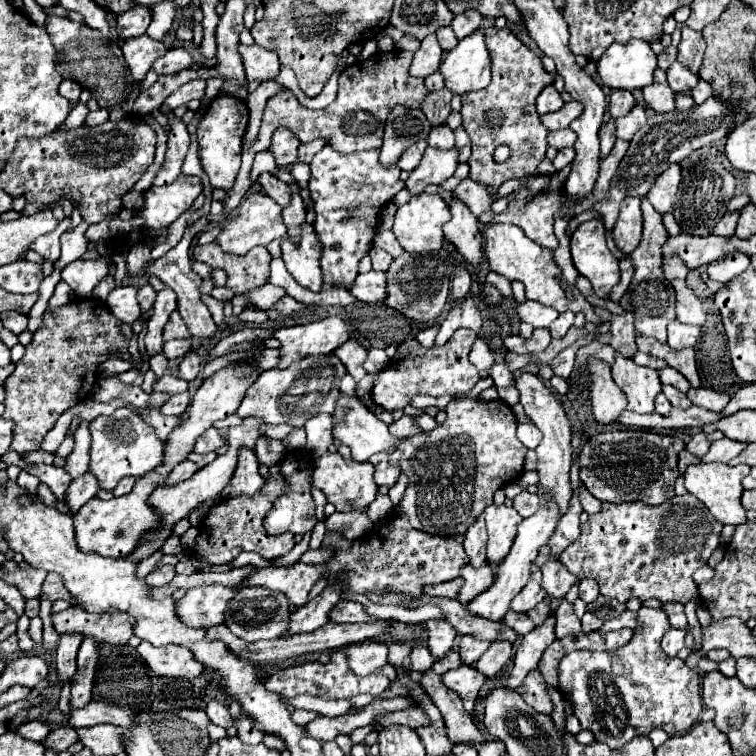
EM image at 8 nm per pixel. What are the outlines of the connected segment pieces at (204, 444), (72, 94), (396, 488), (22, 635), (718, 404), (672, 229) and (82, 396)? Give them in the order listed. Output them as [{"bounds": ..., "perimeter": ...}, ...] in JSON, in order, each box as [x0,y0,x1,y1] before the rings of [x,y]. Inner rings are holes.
[{"bounds":[194,426,224,454],"perimeter":[[[212,426],[212,428],[208,428],[208,430],[196,440],[196,448],[194,448],[194,452],[196,452],[196,454],[206,454],[206,452],[212,452],[212,450],[220,448],[222,444],[224,444],[224,440],[222,440],[218,428]]]},{"bounds":[58,80,82,102],"perimeter":[[[64,80],[64,82],[60,84],[58,92],[60,92],[64,98],[68,98],[70,102],[78,102],[82,88],[80,88],[80,84],[74,82],[74,80]]]},{"bounds":[388,474,406,506],"perimeter":[[[400,474],[398,482],[396,482],[396,484],[390,488],[390,492],[388,492],[388,496],[390,496],[390,500],[392,500],[394,506],[400,502],[400,498],[402,498],[402,494],[404,494],[404,488],[406,488],[406,476]]]},{"bounds":[18,616,36,652],"perimeter":[[[20,616],[18,618],[18,640],[20,640],[20,650],[24,650],[24,652],[32,652],[34,650],[34,646],[36,646],[36,642],[30,638],[30,634],[28,634],[28,622],[30,622],[30,618],[28,616]]]},{"bounds":[686,388,730,412],"perimeter":[[[690,388],[690,390],[686,392],[686,396],[688,396],[688,400],[690,400],[692,404],[702,406],[702,408],[712,410],[712,412],[722,410],[722,408],[728,404],[728,400],[730,400],[728,394],[720,394],[720,392],[708,390],[708,388],[698,388],[698,390]]]},{"bounds":[662,213,683,237],"perimeter":[[[672,213],[663,214],[662,221],[663,221],[663,224],[664,224],[666,230],[668,230],[670,237],[677,236],[677,235],[683,233],[683,230],[676,222]]]},{"bounds":[2,298,136,454],"perimeter":[[[98,298],[74,300],[76,304],[66,304],[44,314],[42,326],[34,332],[32,342],[26,346],[26,354],[16,362],[14,372],[4,384],[6,410],[2,416],[16,424],[12,450],[18,454],[38,450],[46,432],[56,424],[60,414],[86,400],[96,382],[98,366],[112,356],[108,352],[112,344],[120,348],[120,358],[130,360],[136,366],[134,358],[128,354],[128,342],[120,332],[120,320],[110,314],[106,302]],[[70,334],[74,334],[74,338],[68,342]]]}]

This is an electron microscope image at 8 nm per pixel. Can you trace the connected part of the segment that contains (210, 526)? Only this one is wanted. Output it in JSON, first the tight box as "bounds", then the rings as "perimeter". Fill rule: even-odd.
{"bounds":[196,464,294,564],"perimeter":[[[280,464],[271,467],[270,474],[272,474],[272,478],[266,480],[266,486],[262,488],[262,494],[258,494],[258,498],[228,498],[224,502],[220,500],[208,512],[208,516],[204,518],[204,522],[200,526],[200,534],[196,538],[196,554],[206,556],[208,562],[212,562],[212,564],[228,564],[242,550],[256,552],[266,560],[272,560],[272,558],[282,556],[282,554],[292,550],[292,546],[294,546],[294,536],[292,534],[268,536],[264,532],[264,526],[262,526],[264,516],[270,512],[276,498],[280,494],[284,494],[284,490],[288,486],[281,475]]]}

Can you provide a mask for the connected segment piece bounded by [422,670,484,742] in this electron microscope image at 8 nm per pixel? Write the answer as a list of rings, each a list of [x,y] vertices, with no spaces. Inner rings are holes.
[[[428,670],[426,676],[422,678],[422,686],[426,688],[430,698],[436,702],[438,710],[442,712],[450,742],[474,742],[474,740],[484,742],[484,736],[472,722],[470,714],[466,714],[462,700],[452,690],[446,690],[446,686],[442,686],[438,674]]]

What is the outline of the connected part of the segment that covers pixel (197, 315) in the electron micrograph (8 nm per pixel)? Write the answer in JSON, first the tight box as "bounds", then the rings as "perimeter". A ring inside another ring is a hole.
{"bounds":[146,216,216,338],"perimeter":[[[202,216],[200,220],[196,220],[192,226],[186,228],[182,240],[180,240],[172,250],[168,250],[166,256],[162,256],[162,258],[150,262],[150,266],[148,266],[148,270],[146,270],[148,274],[158,276],[168,288],[172,288],[172,290],[176,292],[180,316],[184,318],[184,322],[186,322],[188,330],[192,332],[192,336],[200,336],[200,338],[214,336],[216,324],[214,324],[214,320],[212,320],[212,314],[210,314],[208,306],[200,300],[200,284],[202,284],[202,278],[200,278],[196,272],[192,272],[192,268],[190,268],[190,244],[192,244],[192,238],[194,238],[200,230],[204,230],[208,224],[210,224],[210,222],[208,222],[208,216]]]}

